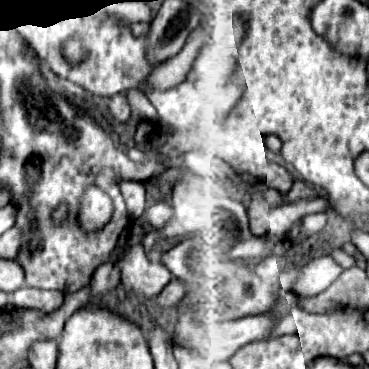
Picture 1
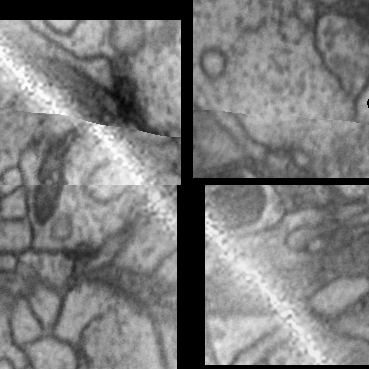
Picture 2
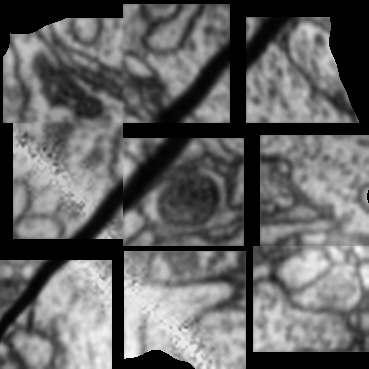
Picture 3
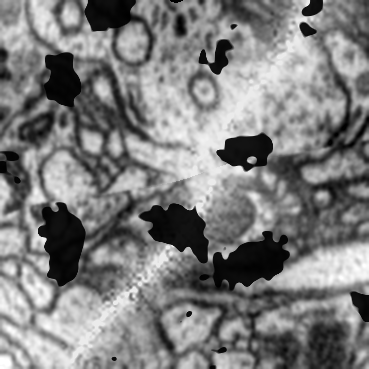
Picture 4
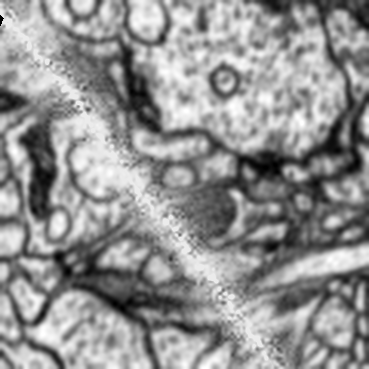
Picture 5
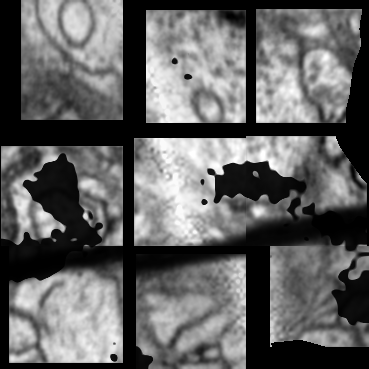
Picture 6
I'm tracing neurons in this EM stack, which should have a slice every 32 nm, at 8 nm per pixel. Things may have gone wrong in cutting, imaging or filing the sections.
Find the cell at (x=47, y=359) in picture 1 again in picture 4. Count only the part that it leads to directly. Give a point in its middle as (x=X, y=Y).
(x=42, y=295)

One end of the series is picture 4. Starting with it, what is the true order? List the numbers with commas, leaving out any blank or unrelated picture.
4, 5, 6, 2, 3, 1

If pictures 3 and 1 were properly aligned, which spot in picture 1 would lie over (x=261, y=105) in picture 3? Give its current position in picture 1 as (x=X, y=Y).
(x=273, y=75)

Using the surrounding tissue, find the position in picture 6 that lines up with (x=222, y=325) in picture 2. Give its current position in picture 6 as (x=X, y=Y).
(x=163, y=299)

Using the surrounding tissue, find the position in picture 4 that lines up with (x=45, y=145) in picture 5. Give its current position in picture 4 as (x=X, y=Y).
(x=19, y=167)

